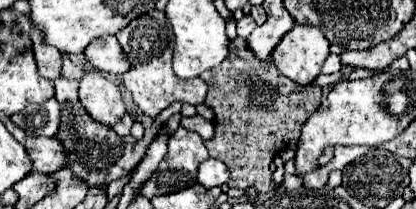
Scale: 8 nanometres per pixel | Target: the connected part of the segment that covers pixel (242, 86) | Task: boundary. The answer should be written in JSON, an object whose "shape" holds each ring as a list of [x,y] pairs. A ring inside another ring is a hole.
{"shape":[[[236,38],[230,42],[228,58],[210,74],[202,74],[208,84],[204,106],[214,112],[214,138],[206,140],[210,158],[222,160],[230,170],[230,188],[256,188],[268,192],[276,188],[272,182],[270,164],[274,156],[288,148],[290,142],[300,140],[300,130],[308,116],[322,102],[320,86],[300,86],[286,78],[268,58],[258,60],[250,54],[246,40]]]}

